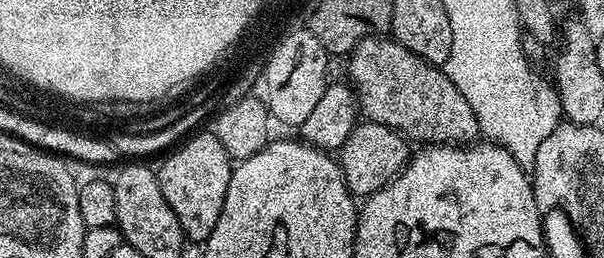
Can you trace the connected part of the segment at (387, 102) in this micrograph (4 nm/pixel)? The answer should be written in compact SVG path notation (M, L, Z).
M389 36L364 38L348 55L349 78L356 96L360 113L368 121L383 124L387 128L404 134L406 139L417 144L472 144L481 134L479 120L475 116L466 97L446 76L444 69L424 62L415 52L403 48L403 44L393 41Z

